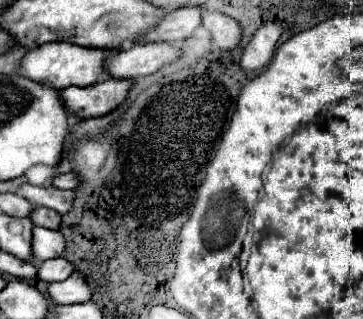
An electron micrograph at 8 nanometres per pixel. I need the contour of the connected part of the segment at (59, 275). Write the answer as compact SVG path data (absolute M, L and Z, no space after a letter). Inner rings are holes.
M50 258L40 264L38 278L44 282L60 282L66 280L74 272L74 266L66 258Z

